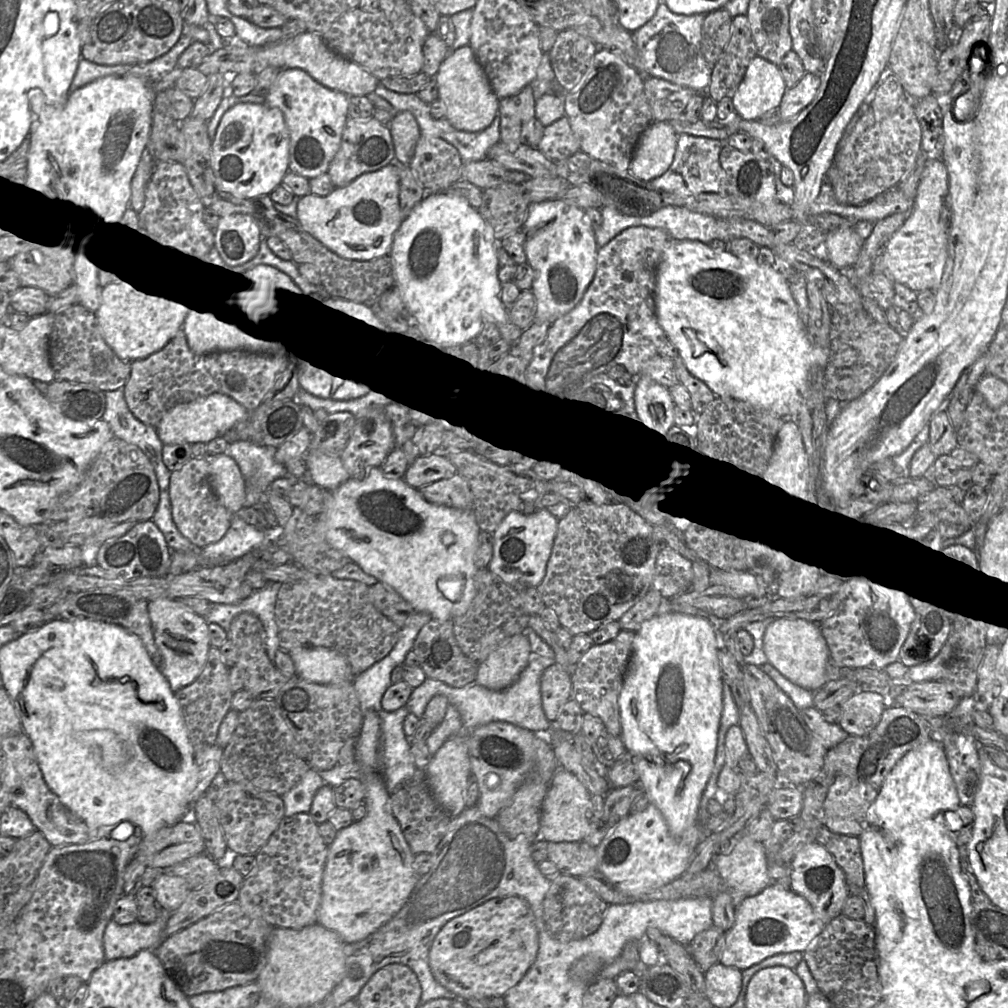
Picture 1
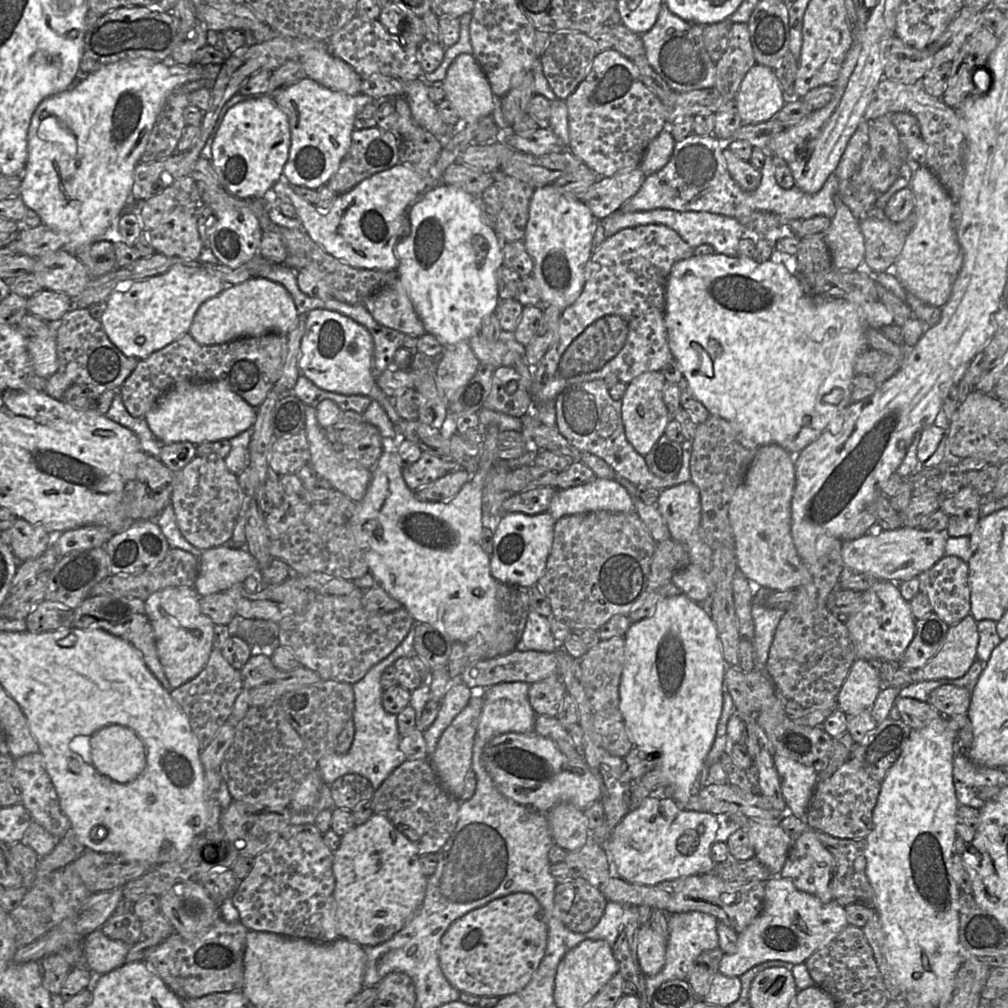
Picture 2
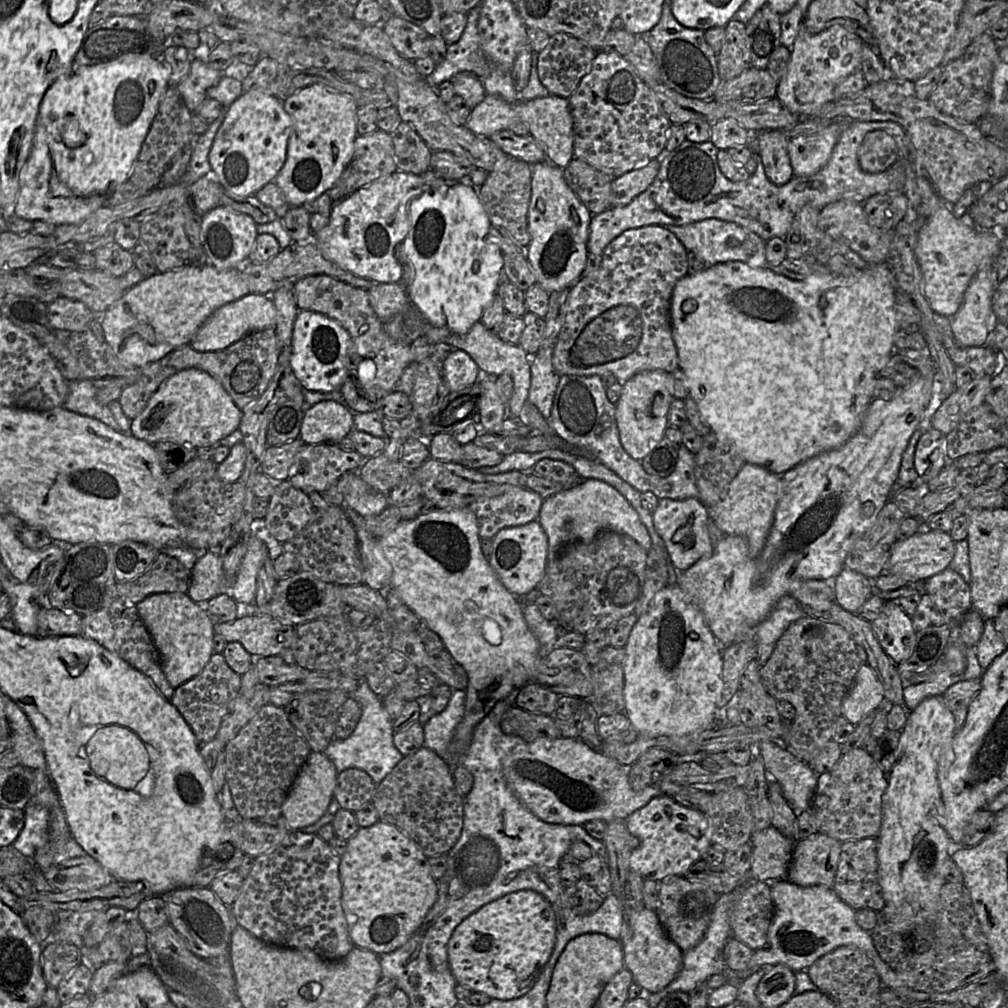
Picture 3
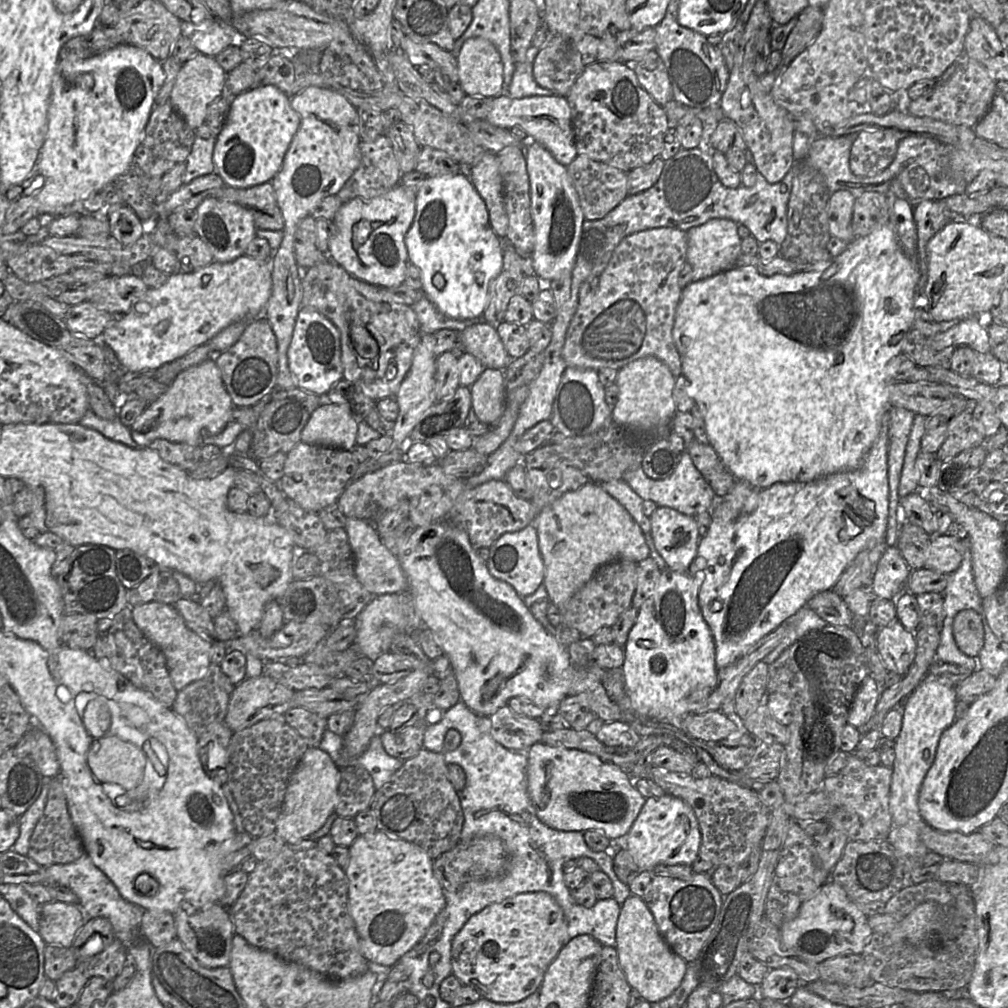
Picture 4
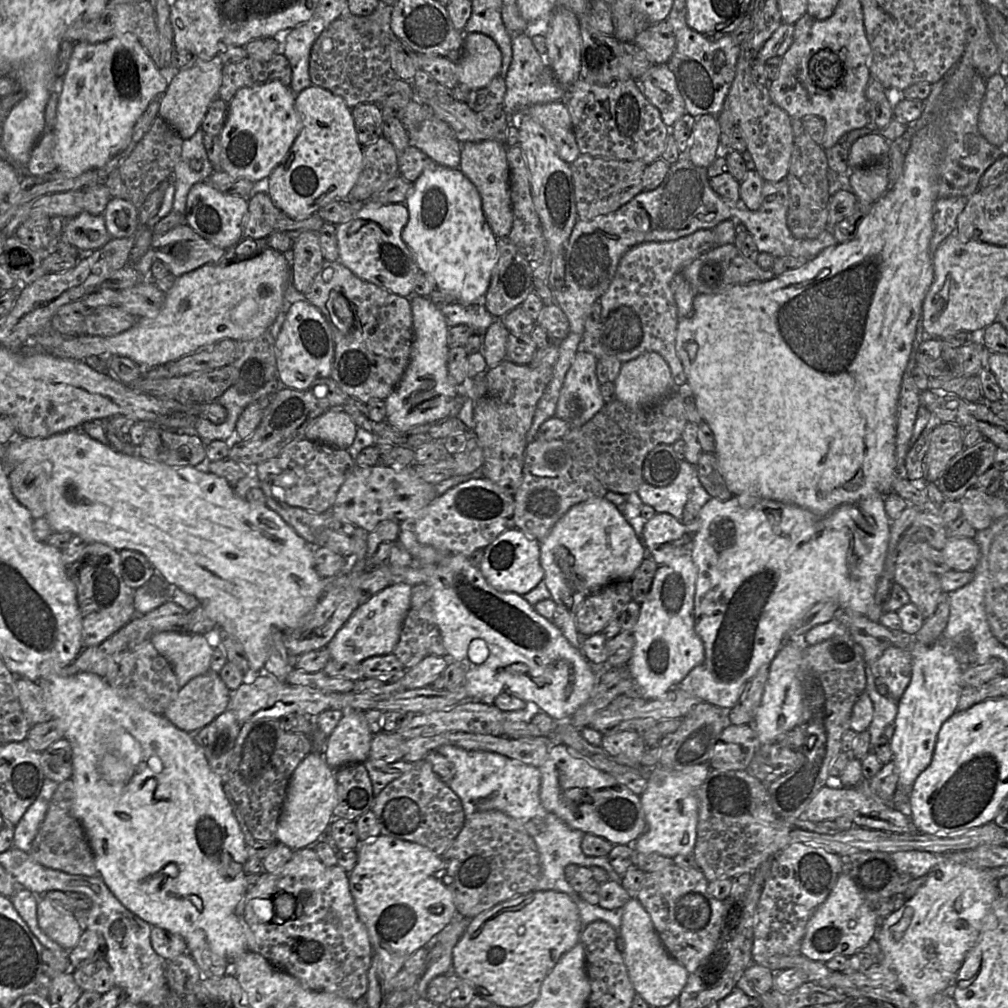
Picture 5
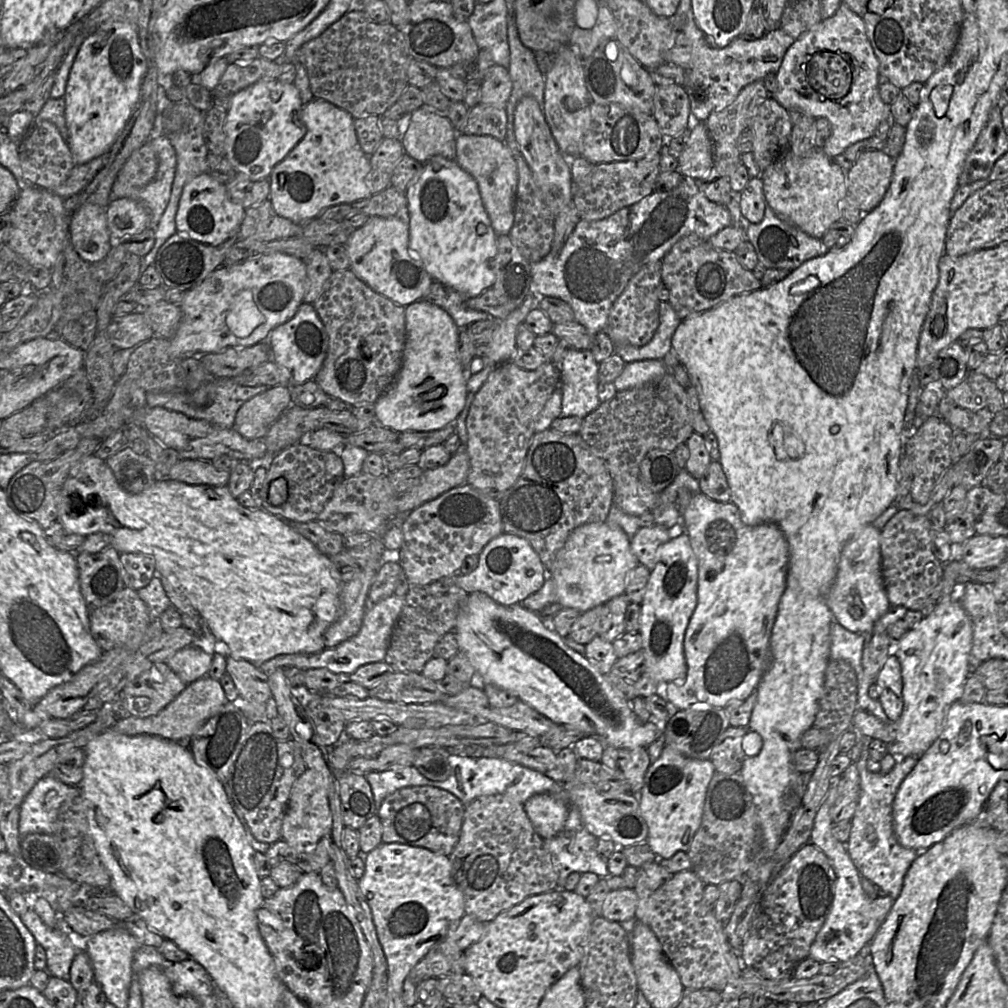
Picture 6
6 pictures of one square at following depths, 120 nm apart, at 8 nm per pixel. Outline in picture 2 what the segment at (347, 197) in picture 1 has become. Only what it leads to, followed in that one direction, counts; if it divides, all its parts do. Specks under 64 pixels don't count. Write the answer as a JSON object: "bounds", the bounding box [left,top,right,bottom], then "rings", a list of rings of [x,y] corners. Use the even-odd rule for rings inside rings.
{"bounds":[272,162,428,271],"rings":[[[399,162],[337,195],[327,212],[319,212],[315,205],[298,196],[283,175],[272,190],[278,201],[294,206],[301,228],[328,254],[354,268],[393,271],[399,265],[395,246],[409,231],[409,209],[428,190],[426,178]]]}

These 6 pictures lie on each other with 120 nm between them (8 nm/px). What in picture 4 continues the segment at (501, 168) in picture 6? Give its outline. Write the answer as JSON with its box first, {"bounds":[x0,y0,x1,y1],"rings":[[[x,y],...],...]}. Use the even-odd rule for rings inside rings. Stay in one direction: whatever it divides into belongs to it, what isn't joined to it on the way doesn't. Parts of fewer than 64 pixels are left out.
{"bounds":[469,151,508,239],"rings":[[[487,151],[481,160],[471,167],[469,178],[486,205],[492,229],[500,239],[505,239],[508,216],[504,206],[497,154]]]}

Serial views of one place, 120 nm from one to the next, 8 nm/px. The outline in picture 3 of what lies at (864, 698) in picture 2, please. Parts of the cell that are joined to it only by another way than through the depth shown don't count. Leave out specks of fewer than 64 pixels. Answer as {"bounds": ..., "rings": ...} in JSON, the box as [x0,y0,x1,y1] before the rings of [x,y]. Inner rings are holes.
{"bounds":[841,663,885,725],"rings":[[[867,663],[859,668],[854,683],[845,696],[841,713],[850,723],[857,725],[871,712],[885,704],[884,690]]]}

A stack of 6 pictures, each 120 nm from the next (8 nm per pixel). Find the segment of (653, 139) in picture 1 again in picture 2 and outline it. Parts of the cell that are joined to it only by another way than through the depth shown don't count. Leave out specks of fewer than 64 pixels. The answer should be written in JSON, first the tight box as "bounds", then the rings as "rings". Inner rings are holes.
{"bounds":[639,124,676,176],"rings":[[[672,124],[667,125],[666,128],[659,133],[648,145],[644,153],[639,167],[645,176],[660,171],[671,158],[676,142],[669,131],[670,125]]]}

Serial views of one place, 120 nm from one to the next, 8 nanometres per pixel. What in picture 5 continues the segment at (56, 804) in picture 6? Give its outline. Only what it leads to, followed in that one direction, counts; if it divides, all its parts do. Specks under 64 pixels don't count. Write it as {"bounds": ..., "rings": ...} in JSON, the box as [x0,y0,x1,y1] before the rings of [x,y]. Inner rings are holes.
{"bounds":[13,778,57,853],"rings":[[[45,778],[36,800],[29,806],[15,826],[13,842],[15,848],[29,853],[57,786],[57,782]]]}

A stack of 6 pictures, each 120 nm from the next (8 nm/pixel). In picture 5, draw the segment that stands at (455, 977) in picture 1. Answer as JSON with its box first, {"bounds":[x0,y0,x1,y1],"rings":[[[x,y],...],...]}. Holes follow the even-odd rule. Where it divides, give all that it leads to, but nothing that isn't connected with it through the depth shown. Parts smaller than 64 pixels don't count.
{"bounds":[452,890,583,1007],"rings":[[[554,890],[532,891],[483,911],[468,925],[452,950],[452,971],[469,982],[478,996],[504,1007],[533,1004],[541,985],[563,954],[580,941],[583,925],[576,902]]]}

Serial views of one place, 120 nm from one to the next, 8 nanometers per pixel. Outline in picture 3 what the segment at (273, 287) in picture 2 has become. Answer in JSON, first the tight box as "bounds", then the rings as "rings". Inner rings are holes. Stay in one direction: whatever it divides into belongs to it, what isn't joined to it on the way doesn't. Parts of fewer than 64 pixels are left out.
{"bounds":[190,293,276,352],"rings":[[[249,293],[213,312],[193,336],[190,345],[199,352],[222,350],[251,331],[275,328],[276,317],[276,308],[269,295]]]}

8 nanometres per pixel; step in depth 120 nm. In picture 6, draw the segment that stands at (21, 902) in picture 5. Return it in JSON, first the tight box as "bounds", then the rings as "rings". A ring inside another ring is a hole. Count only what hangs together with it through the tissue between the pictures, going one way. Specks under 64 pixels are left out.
{"bounds":[19,908,77,981],"rings":[[[32,908],[19,916],[36,943],[45,949],[49,975],[69,981],[70,968],[77,953],[74,933],[47,926]]]}

